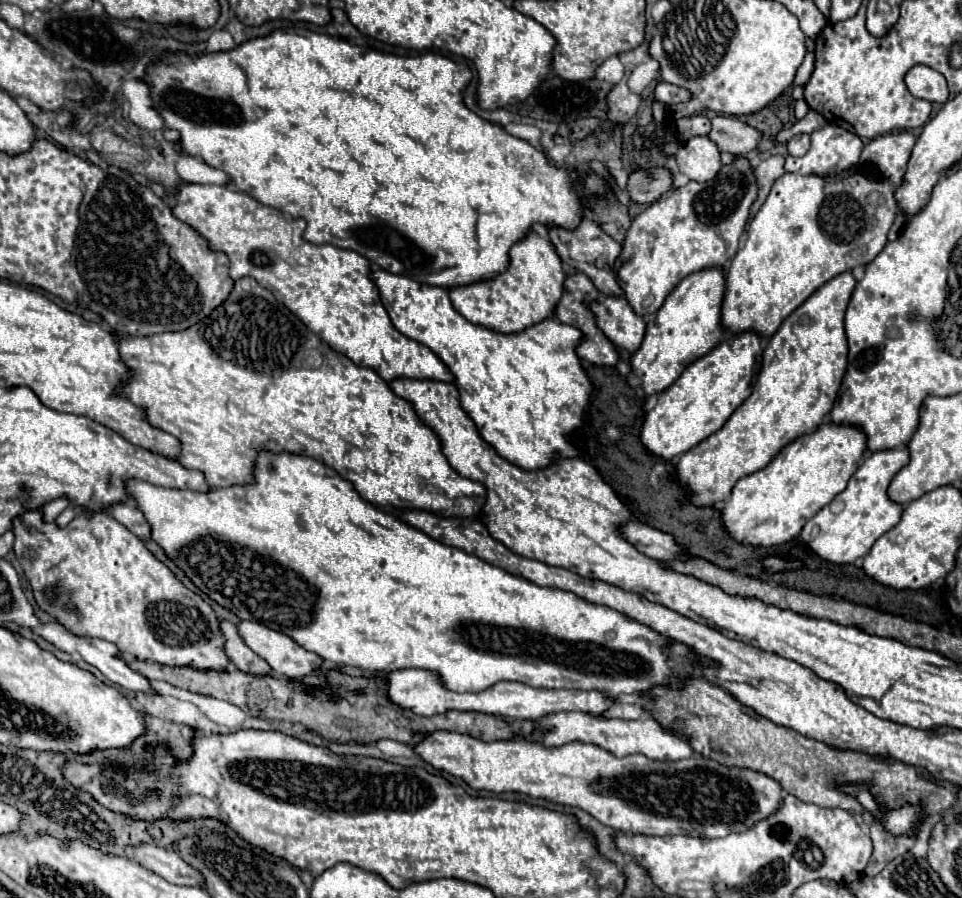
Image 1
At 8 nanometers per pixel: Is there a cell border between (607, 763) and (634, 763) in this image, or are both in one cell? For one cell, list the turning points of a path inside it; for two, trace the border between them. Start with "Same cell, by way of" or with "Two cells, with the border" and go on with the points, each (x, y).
Same cell, by way of (620, 770)

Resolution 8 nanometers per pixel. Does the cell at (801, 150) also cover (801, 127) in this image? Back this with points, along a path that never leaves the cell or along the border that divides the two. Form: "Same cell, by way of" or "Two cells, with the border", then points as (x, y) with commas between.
Two cells, with the border (784, 145), (791, 138), (794, 138), (799, 134), (810, 135)

